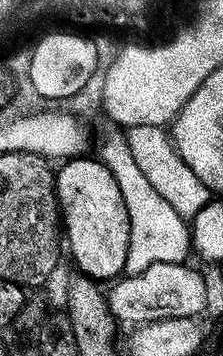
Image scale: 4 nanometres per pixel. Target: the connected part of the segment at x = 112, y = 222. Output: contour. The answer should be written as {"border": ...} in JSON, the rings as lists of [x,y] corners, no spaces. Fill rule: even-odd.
{"border":[[[88,158],[65,159],[55,168],[56,201],[60,205],[66,247],[72,250],[72,259],[76,262],[75,270],[97,281],[112,281],[126,265],[126,253],[130,249],[130,213],[126,213],[126,201],[122,201],[122,189],[118,189],[114,173],[110,173],[99,158]]]}

